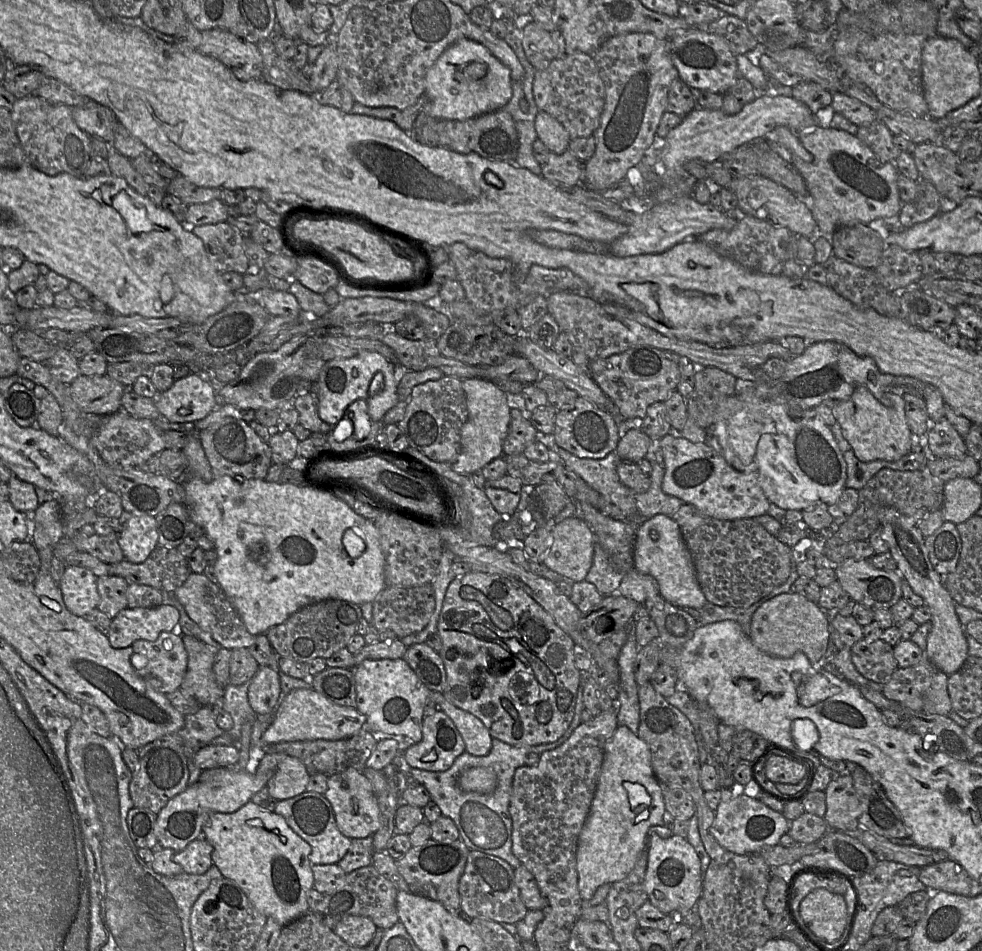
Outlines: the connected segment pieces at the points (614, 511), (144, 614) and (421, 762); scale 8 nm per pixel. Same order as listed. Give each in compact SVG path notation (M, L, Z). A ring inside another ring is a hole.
M538 432L538 440L545 443L550 448L554 458L568 470L578 474L590 487L602 495L603 505L601 505L601 509L599 509L601 513L627 524L634 530L634 535L638 529L638 524L643 520L647 518L650 519L657 514L673 516L679 507L685 504L680 498L668 495L662 490L665 469L664 466L660 465L658 462L658 466L651 464L651 485L647 491L641 493L632 490L620 481L617 473L617 466L622 460L619 458L616 450L602 459L579 458L566 450L559 448L553 441L553 434L546 436Z
M162 603L151 608L125 608L111 621L107 637L113 648L126 648L137 640L155 641L162 632L178 630L176 607Z
M442 710L423 718L422 735L422 740L412 744L404 754L412 768L444 772L466 751L459 730Z

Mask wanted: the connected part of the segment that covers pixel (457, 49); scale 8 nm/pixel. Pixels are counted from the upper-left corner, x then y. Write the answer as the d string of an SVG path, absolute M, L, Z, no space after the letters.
M460 39L439 56L426 74L424 112L438 119L468 120L504 108L512 93L510 69L483 44Z

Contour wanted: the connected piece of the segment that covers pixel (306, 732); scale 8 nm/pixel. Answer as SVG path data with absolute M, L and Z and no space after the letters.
M313 688L292 690L283 696L272 715L271 723L262 735L262 749L281 742L329 740L349 738L367 728L367 719L357 708L340 706Z

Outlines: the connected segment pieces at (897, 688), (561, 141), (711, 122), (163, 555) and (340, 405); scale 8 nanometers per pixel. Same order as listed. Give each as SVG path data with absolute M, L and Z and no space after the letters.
M924 658L920 663L910 667L898 667L883 684L883 694L890 700L928 714L948 716L953 711L948 693L948 676L930 660Z
M539 110L535 119L537 138L556 154L569 149L571 138L566 128L550 114Z
M764 95L746 104L734 115L720 110L696 107L685 115L679 125L673 128L664 139L661 159L665 165L664 181L657 178L651 181L658 184L674 185L684 178L684 164L689 160L704 163L718 160L722 155L752 140L766 137L775 127L786 126L795 133L817 125L810 108L794 97Z
M158 545L142 563L131 563L124 558L110 565L110 574L123 577L128 584L144 584L161 593L173 593L186 581L191 570L177 548Z
M360 352L351 358L335 358L327 361L318 377L318 414L329 425L336 425L344 416L352 418L352 412L358 407L355 401L365 400L367 403L367 415L374 422L381 422L385 414L397 403L397 387L401 368L391 363L383 355L377 352Z

